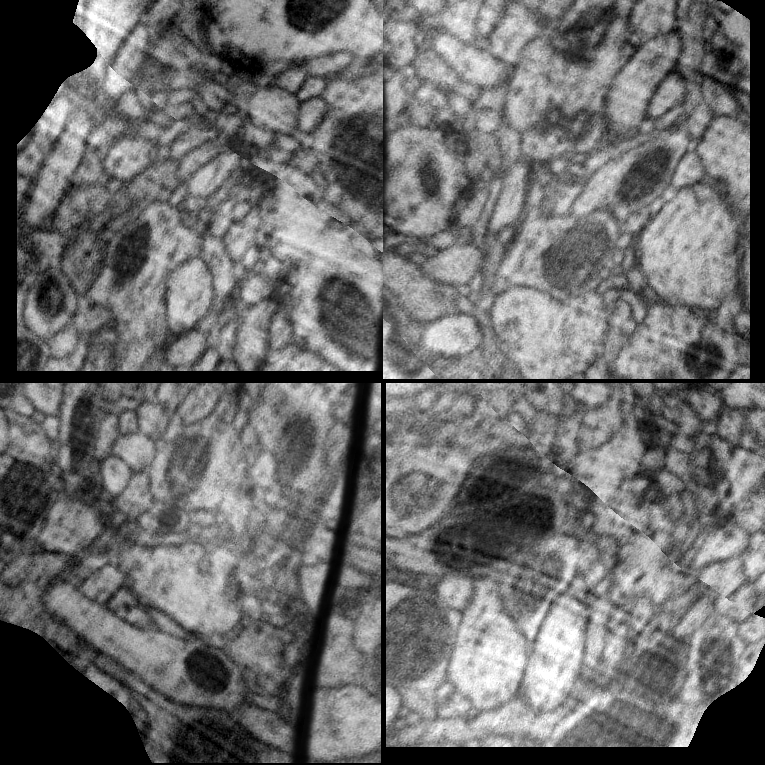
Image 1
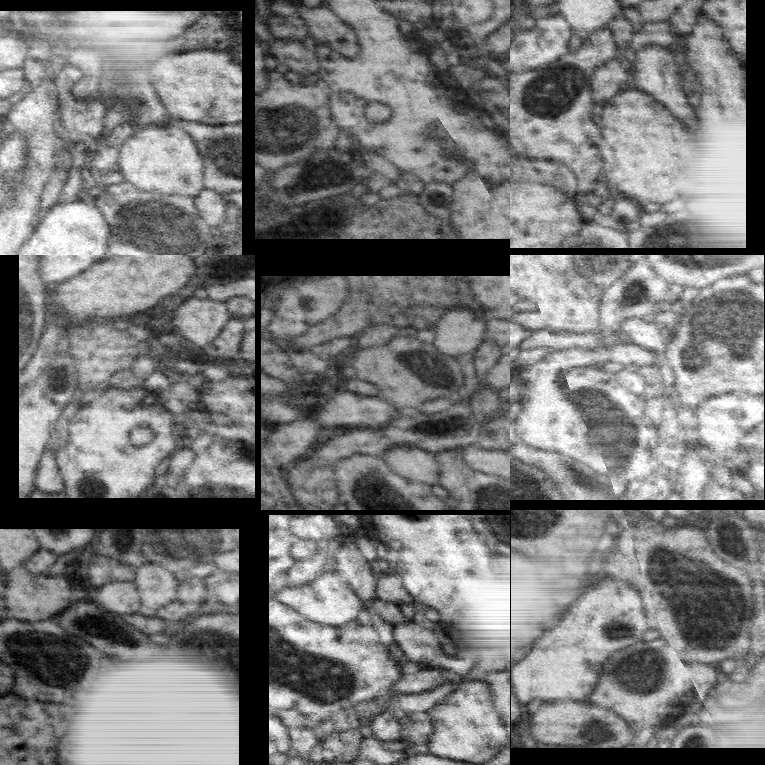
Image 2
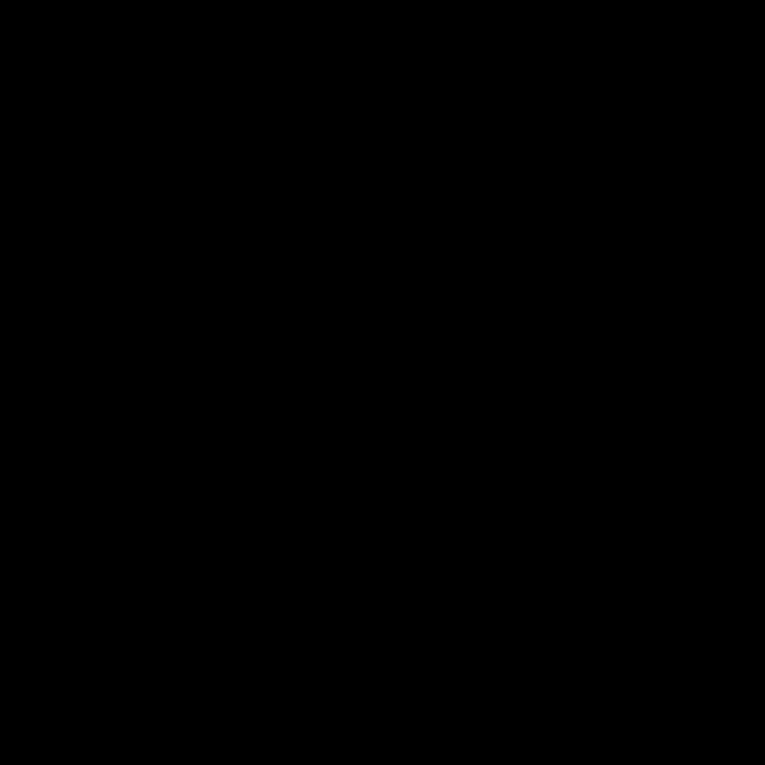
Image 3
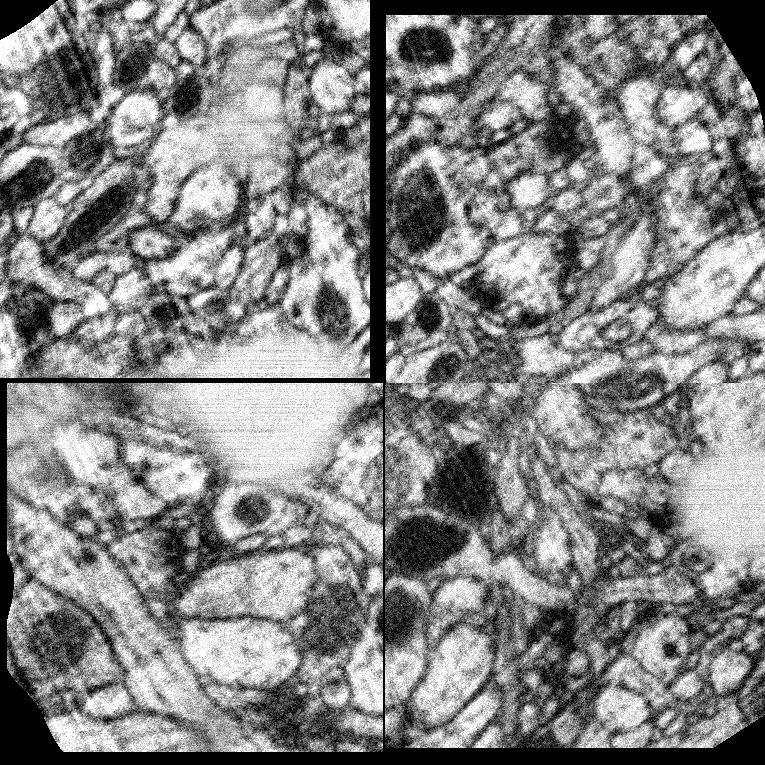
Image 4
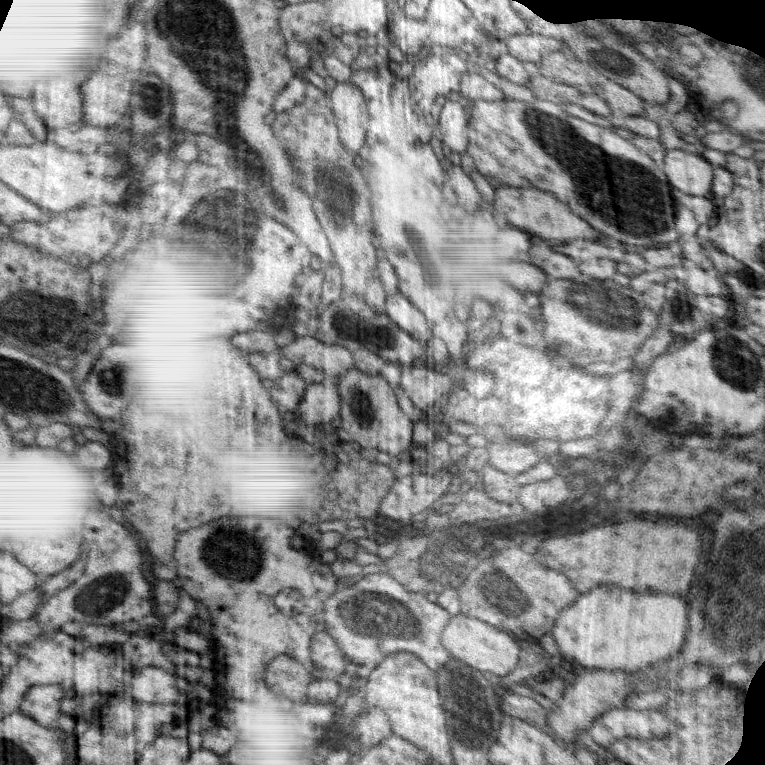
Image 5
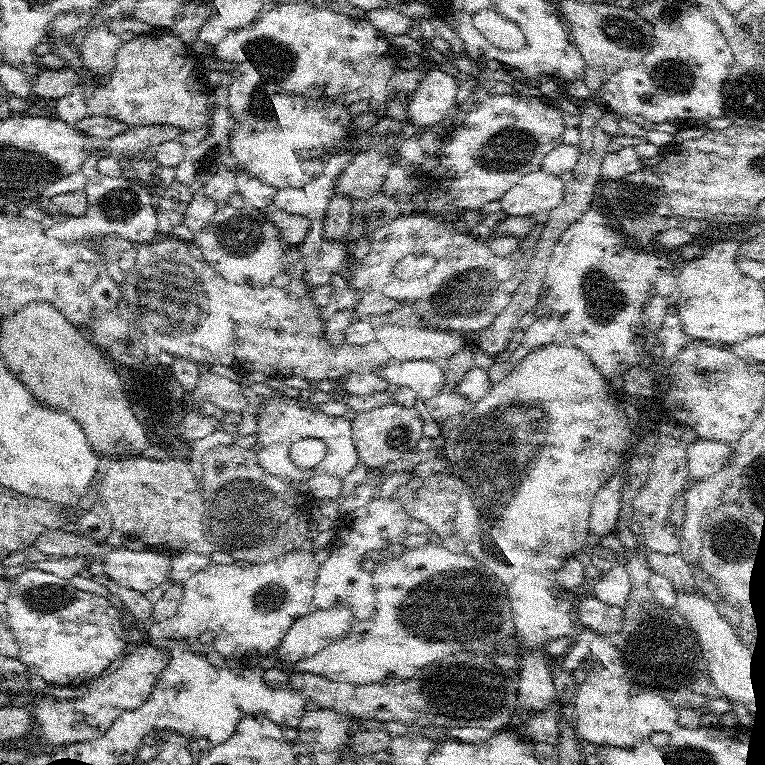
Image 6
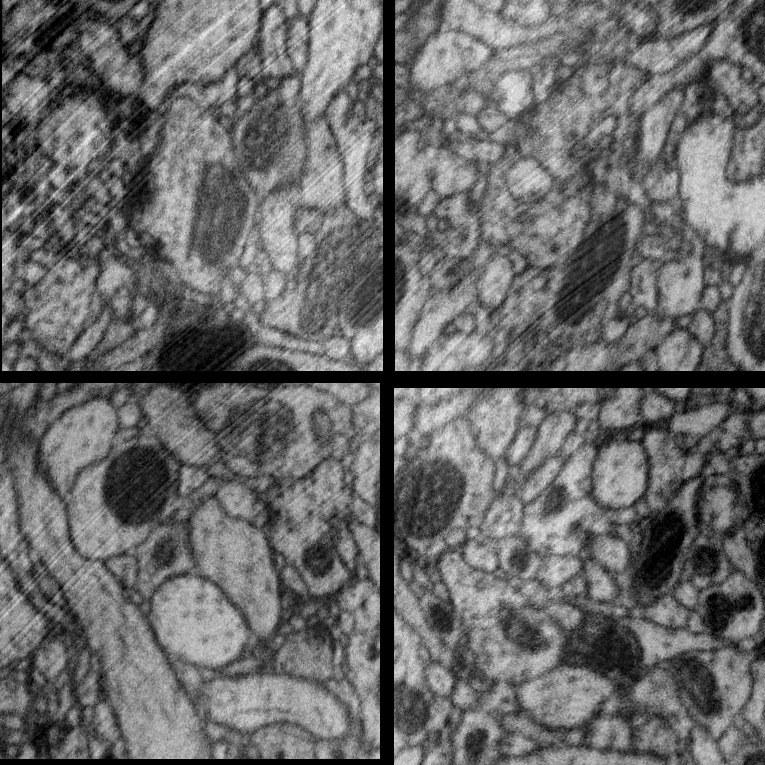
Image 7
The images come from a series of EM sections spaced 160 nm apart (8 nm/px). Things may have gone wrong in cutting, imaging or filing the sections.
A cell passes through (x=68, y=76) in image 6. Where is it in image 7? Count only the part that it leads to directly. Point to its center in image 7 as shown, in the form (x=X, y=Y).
(x=655, y=739)

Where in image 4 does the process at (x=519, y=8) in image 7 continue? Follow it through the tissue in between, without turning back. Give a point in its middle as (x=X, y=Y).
(x=677, y=104)

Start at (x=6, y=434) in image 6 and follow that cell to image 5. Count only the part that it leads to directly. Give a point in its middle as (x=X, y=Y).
(x=610, y=628)

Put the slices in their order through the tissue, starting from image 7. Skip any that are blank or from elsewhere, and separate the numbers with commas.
7, 4, 1, 2, 5, 6

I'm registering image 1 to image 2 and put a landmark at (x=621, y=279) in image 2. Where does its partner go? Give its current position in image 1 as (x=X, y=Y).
(x=562, y=228)

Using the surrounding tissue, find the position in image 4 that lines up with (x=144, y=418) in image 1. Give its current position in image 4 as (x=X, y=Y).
(x=117, y=286)

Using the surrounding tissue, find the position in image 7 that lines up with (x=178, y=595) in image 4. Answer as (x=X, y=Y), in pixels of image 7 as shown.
(x=279, y=645)

